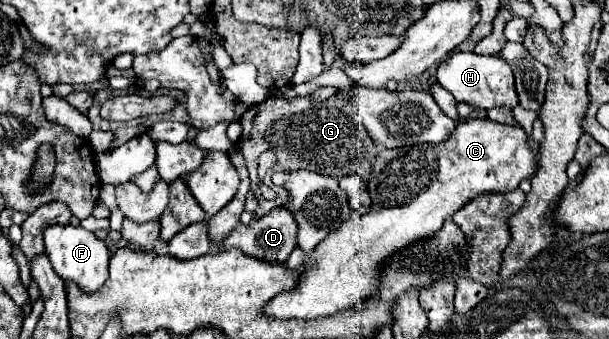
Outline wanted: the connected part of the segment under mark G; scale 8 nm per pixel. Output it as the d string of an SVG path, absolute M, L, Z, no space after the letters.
M334 95L322 103L312 103L306 97L282 99L268 97L264 103L250 107L242 117L242 135L238 139L238 149L244 155L252 191L258 195L256 167L262 151L272 149L278 157L278 169L294 171L294 169L310 169L322 175L344 177L350 173L364 175L370 171L372 161L376 157L376 147L368 137L360 117L350 105L348 97Z

